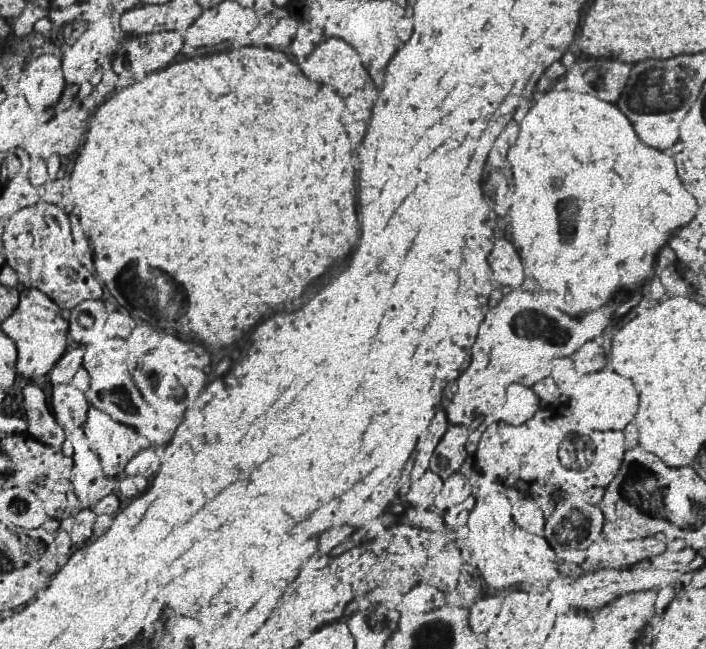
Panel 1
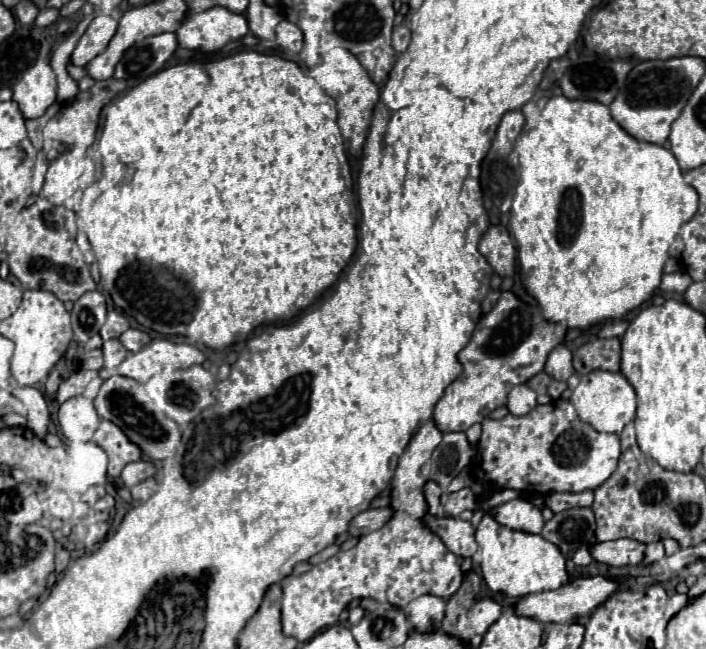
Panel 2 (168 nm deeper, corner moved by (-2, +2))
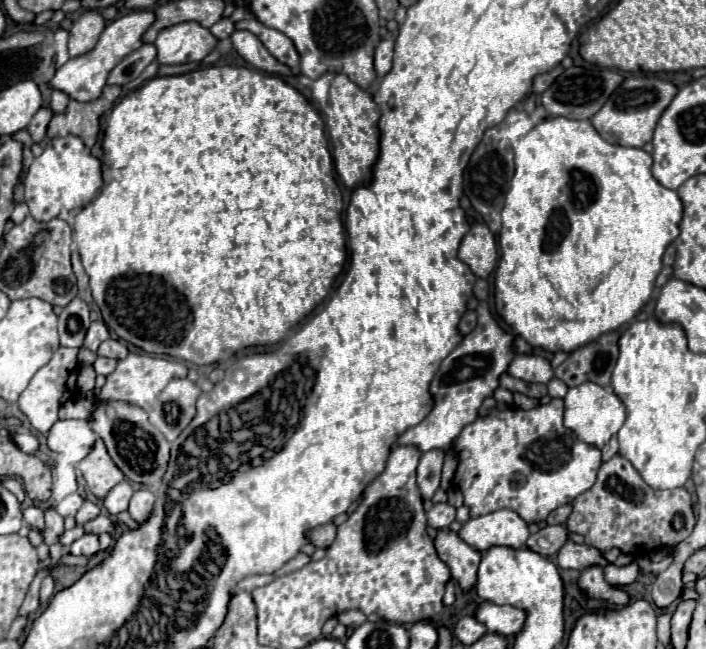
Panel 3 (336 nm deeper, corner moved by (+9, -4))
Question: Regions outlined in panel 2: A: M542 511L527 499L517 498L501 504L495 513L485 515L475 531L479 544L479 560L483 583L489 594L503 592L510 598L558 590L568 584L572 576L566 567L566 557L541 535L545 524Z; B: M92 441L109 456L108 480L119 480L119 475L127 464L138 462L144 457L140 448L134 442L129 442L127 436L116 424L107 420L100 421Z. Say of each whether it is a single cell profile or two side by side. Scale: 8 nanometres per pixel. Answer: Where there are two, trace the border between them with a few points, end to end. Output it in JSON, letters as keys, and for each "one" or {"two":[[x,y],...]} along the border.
{"A":{"two":[[492,514],[492,517],[501,525],[518,531],[540,534]]},"B":"one"}

